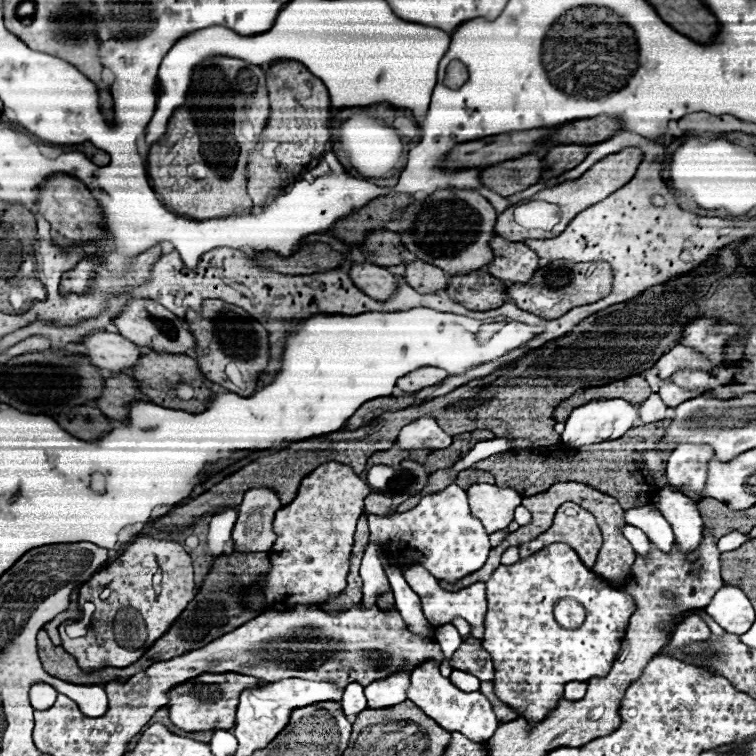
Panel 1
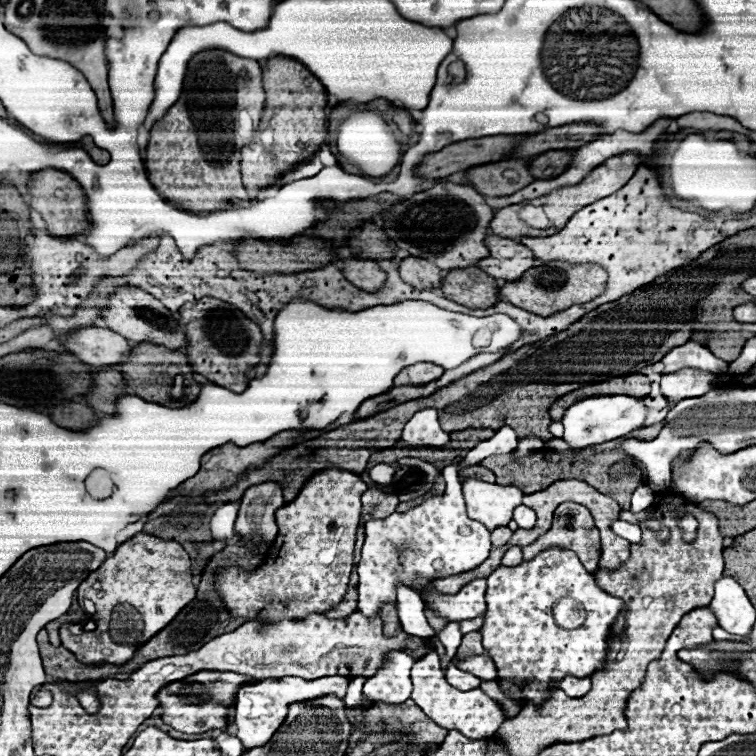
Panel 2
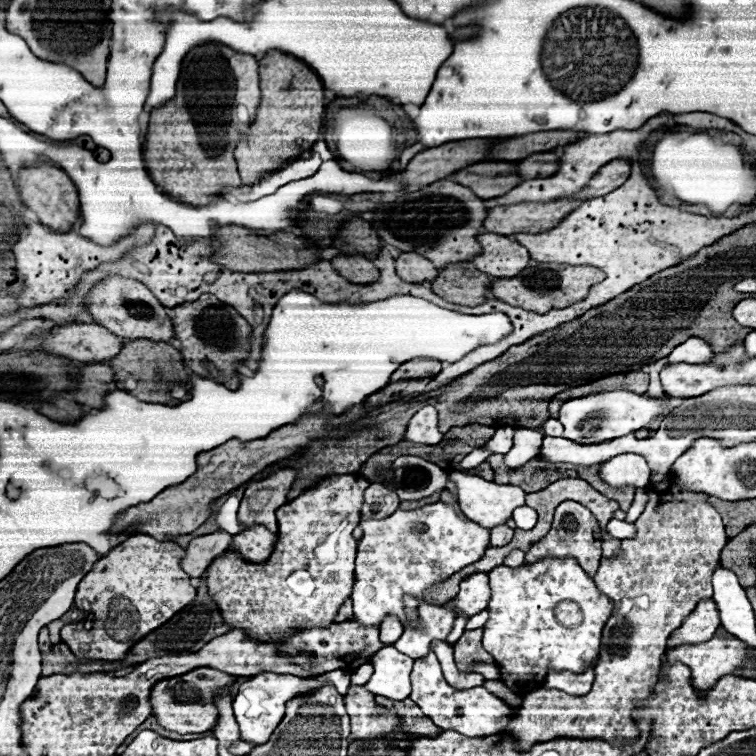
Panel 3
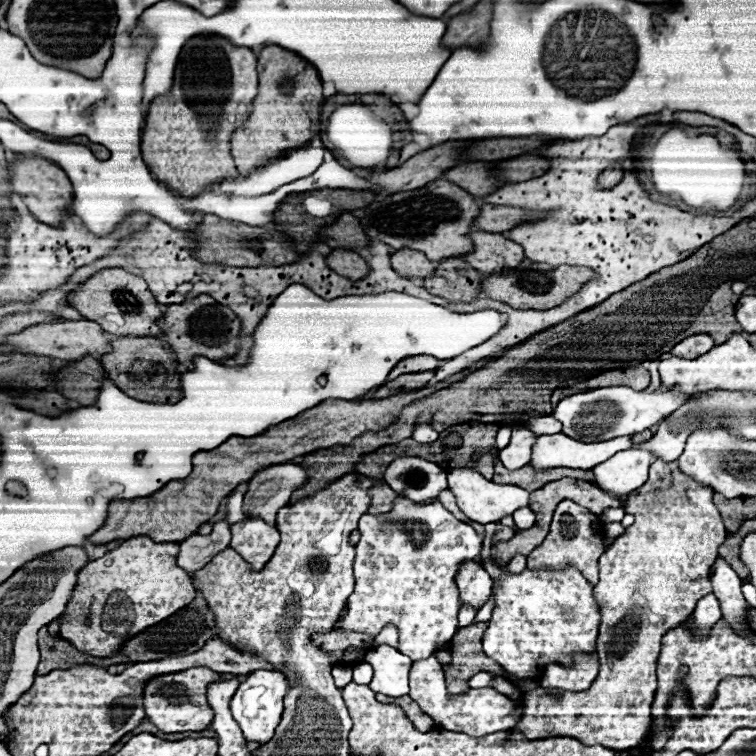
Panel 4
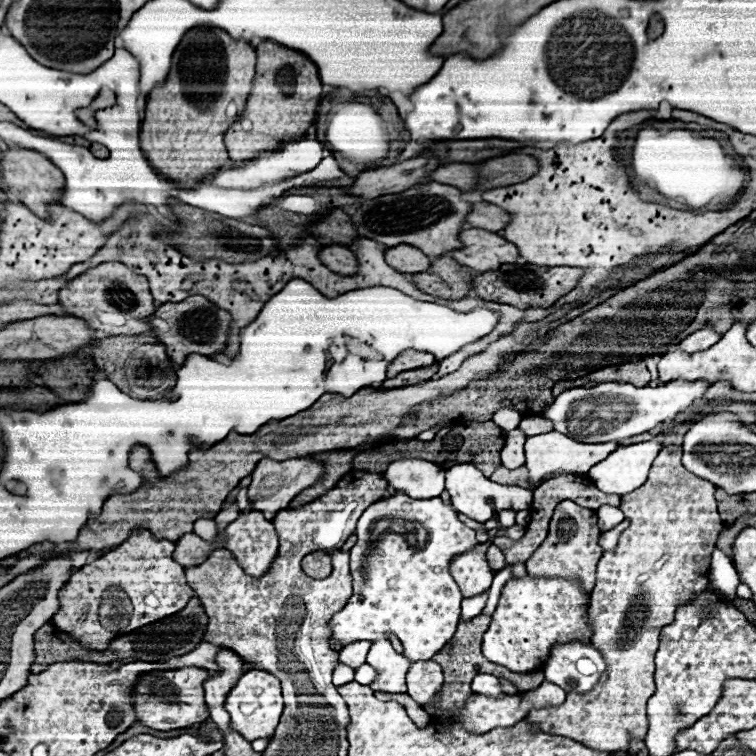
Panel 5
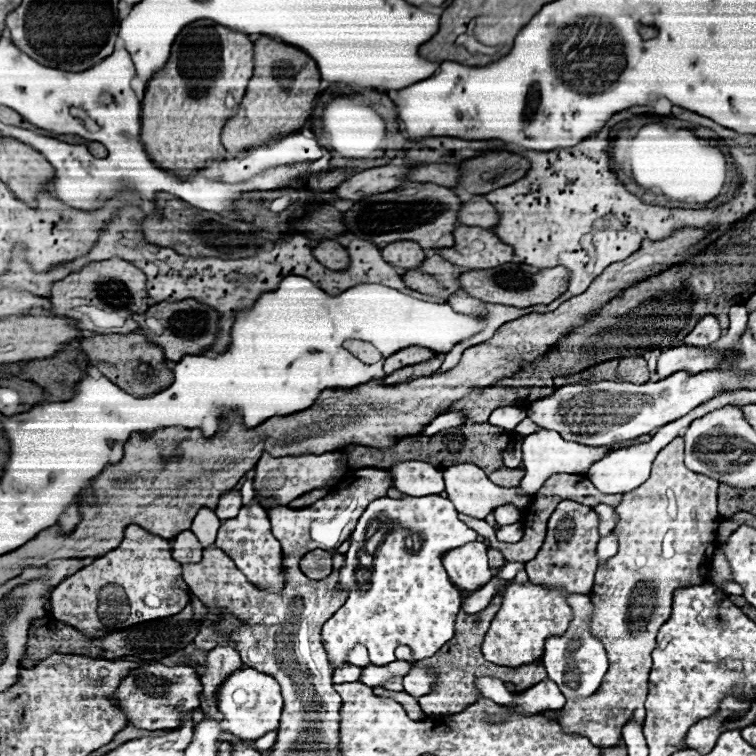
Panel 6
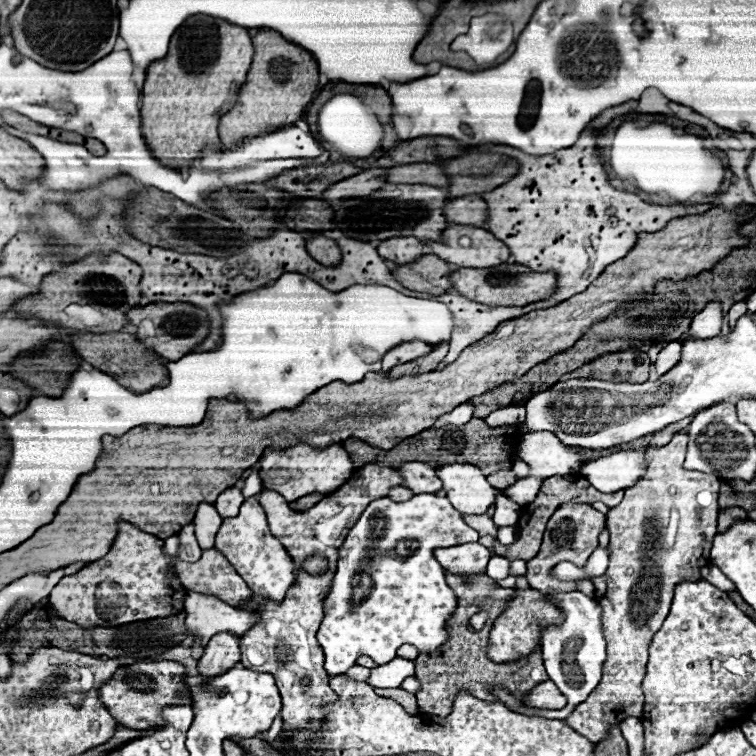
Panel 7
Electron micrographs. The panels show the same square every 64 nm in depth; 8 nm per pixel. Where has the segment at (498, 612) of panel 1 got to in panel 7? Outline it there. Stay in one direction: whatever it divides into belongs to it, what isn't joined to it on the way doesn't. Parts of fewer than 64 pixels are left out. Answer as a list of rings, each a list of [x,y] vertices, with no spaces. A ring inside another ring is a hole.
[[[532,588],[516,590],[516,596],[510,598],[506,612],[494,622],[494,628],[490,632],[488,656],[494,662],[508,662],[508,660],[522,658],[540,644],[540,626],[558,624],[558,622],[562,622],[562,612],[558,610],[558,606],[550,604],[544,594],[538,594]]]

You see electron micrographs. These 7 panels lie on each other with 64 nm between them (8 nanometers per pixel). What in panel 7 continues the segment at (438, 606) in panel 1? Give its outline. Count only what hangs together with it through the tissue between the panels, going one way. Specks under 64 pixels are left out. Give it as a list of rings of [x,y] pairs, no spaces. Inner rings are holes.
[[[466,542],[466,544],[458,544],[458,546],[436,548],[434,556],[444,566],[444,570],[448,570],[452,574],[472,576],[472,574],[486,572],[486,564],[490,560],[490,550],[478,542]]]

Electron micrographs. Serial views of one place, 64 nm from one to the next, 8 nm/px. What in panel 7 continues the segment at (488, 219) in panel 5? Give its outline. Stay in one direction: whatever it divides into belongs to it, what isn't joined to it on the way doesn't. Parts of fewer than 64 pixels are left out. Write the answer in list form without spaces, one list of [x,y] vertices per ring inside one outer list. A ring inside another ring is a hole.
[[[474,194],[474,196],[458,196],[446,202],[446,218],[450,218],[452,224],[474,224],[482,226],[486,222],[486,202]]]

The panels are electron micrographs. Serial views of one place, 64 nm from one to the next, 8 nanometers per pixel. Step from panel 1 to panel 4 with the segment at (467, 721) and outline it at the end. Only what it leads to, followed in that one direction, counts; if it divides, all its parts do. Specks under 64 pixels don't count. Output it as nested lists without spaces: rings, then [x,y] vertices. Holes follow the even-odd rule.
[[[434,656],[412,664],[412,668],[410,668],[410,698],[434,720],[436,726],[440,726],[444,730],[466,732],[468,736],[484,736],[484,734],[492,734],[496,730],[510,730],[516,726],[516,722],[524,710],[522,698],[520,698],[520,702],[514,702],[512,698],[506,698],[504,694],[500,694],[492,688],[480,688],[480,690],[470,688],[462,696],[448,696],[442,664]]]

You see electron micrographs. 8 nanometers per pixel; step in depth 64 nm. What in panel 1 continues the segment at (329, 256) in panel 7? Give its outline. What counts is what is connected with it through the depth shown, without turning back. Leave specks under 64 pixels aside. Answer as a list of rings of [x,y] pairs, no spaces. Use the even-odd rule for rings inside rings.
[[[352,262],[350,266],[350,280],[366,292],[374,300],[388,300],[392,292],[396,290],[396,278],[382,266],[376,266],[372,262]]]

